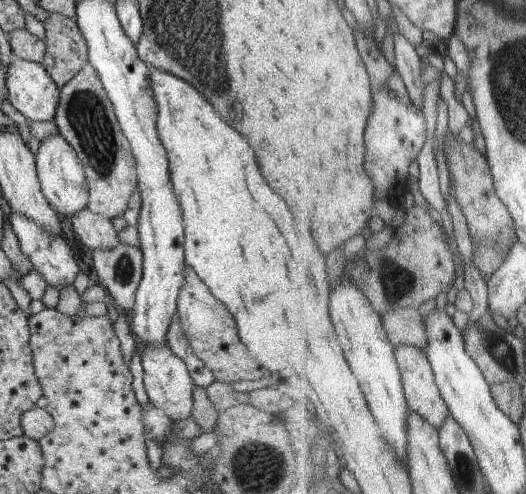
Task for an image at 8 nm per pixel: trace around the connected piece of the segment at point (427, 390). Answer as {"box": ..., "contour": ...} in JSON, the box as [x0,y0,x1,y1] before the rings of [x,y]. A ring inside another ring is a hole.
{"box":[396,344,452,429],"contour":[[[402,344],[397,347],[396,356],[403,368],[411,408],[441,429],[452,415],[452,410],[437,382],[427,350],[412,344]]]}

